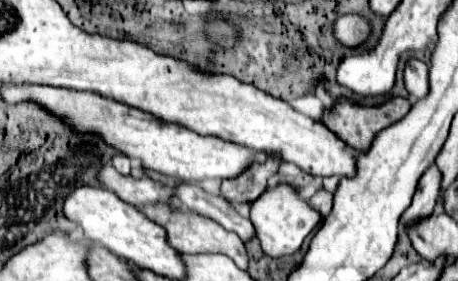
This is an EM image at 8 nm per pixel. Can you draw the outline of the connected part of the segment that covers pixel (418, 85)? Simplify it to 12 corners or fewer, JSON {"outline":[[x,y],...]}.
{"outline":[[416,57],[404,67],[410,101],[428,89],[428,65]]}

